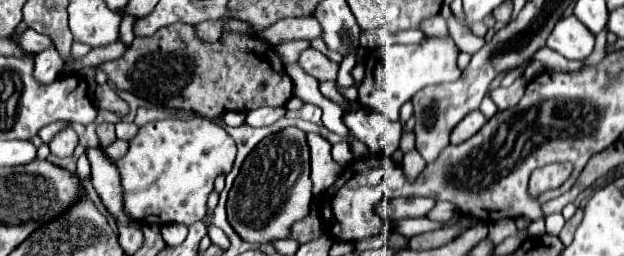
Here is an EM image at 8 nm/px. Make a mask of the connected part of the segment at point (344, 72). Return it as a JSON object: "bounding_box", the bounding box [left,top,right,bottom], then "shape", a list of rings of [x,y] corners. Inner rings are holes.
{"bounding_box":[337,52,355,90],"shape":[[[351,52],[351,54],[347,54],[345,56],[345,60],[341,62],[341,68],[339,68],[339,78],[337,78],[337,84],[339,84],[339,88],[341,90],[345,90],[345,88],[351,88],[355,82],[353,82],[353,78],[351,78],[351,68],[355,66],[355,52]]]}

